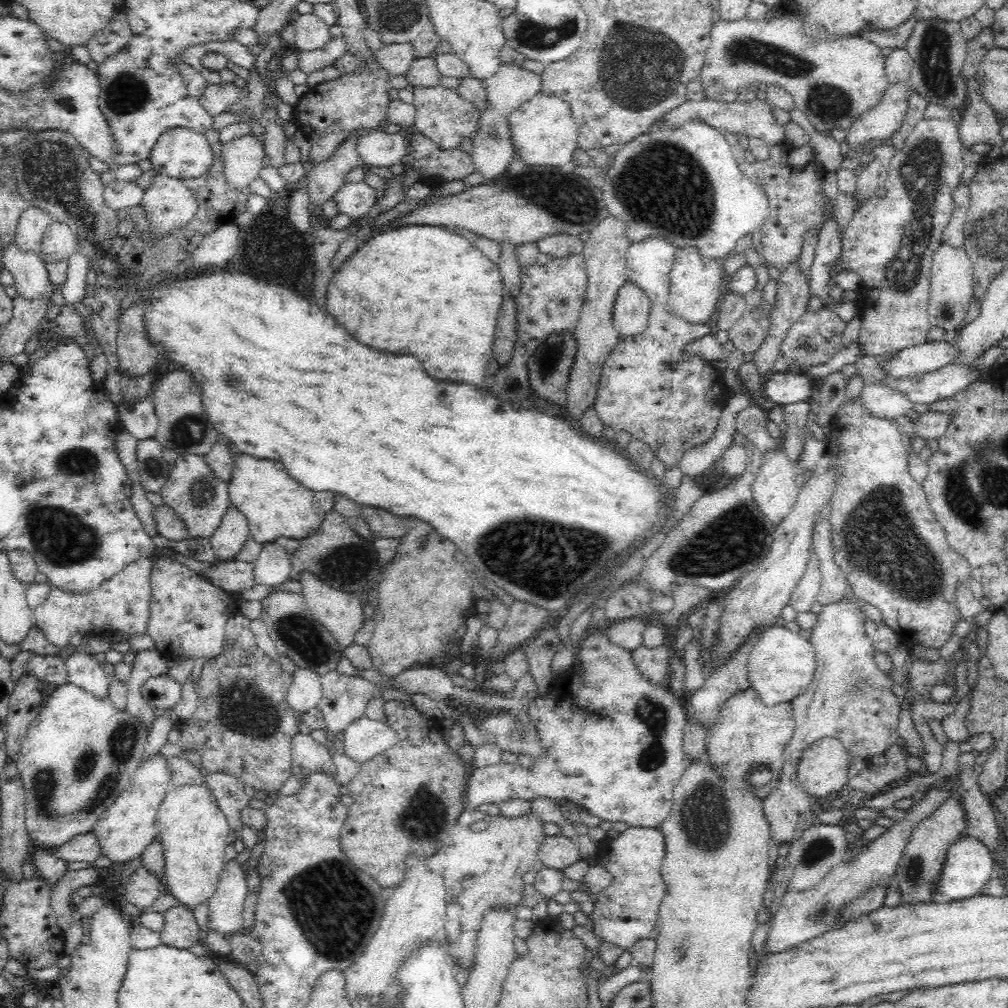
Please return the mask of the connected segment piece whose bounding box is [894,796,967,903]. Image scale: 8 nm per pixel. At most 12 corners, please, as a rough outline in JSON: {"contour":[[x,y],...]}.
{"contour":[[945,798],[911,831],[894,884],[932,901],[948,847],[965,836],[962,801]]}

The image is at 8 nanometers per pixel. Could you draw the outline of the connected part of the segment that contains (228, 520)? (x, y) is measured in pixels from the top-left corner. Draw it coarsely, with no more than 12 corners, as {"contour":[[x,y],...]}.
{"contour":[[230,506],[207,541],[219,561],[231,562],[250,533]]}

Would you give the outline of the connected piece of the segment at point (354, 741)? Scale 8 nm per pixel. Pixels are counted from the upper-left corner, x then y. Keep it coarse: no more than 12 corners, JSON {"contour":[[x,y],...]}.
{"contour":[[366,716],[344,730],[344,755],[369,761],[397,743],[391,726]]}

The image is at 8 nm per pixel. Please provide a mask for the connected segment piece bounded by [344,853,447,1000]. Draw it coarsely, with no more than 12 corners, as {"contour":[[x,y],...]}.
{"contour":[[407,854],[378,930],[344,969],[346,998],[386,992],[445,923],[440,871]]}

